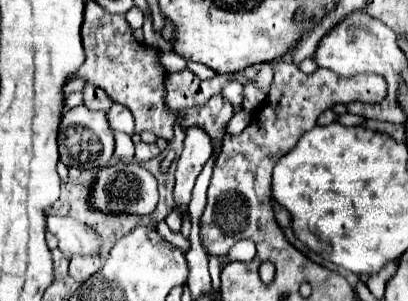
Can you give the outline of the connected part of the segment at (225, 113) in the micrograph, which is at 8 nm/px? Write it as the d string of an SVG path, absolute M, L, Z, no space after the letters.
M212 97L206 105L202 107L194 107L190 109L184 117L182 117L182 125L188 129L192 125L202 127L204 131L208 131L208 135L212 137L212 145L214 151L220 151L220 143L222 137L226 133L226 123L232 117L234 107L230 105L230 101L226 101L224 97Z

